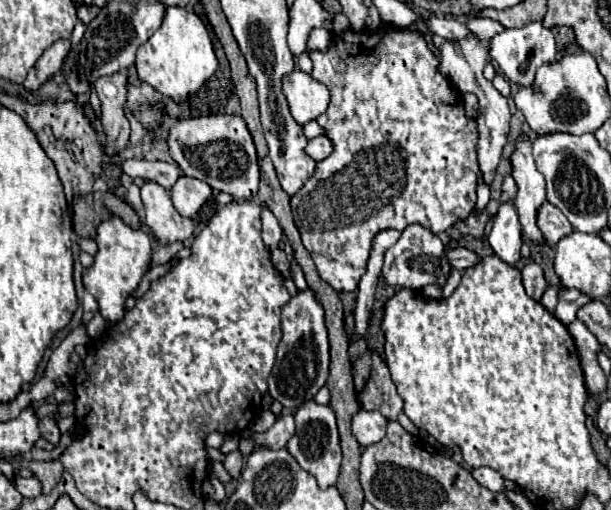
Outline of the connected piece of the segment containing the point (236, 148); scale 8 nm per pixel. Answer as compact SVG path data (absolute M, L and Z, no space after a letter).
M241 116L189 118L173 126L167 134L171 158L183 174L207 182L211 188L231 194L235 200L247 200L257 194L259 166L251 134Z

